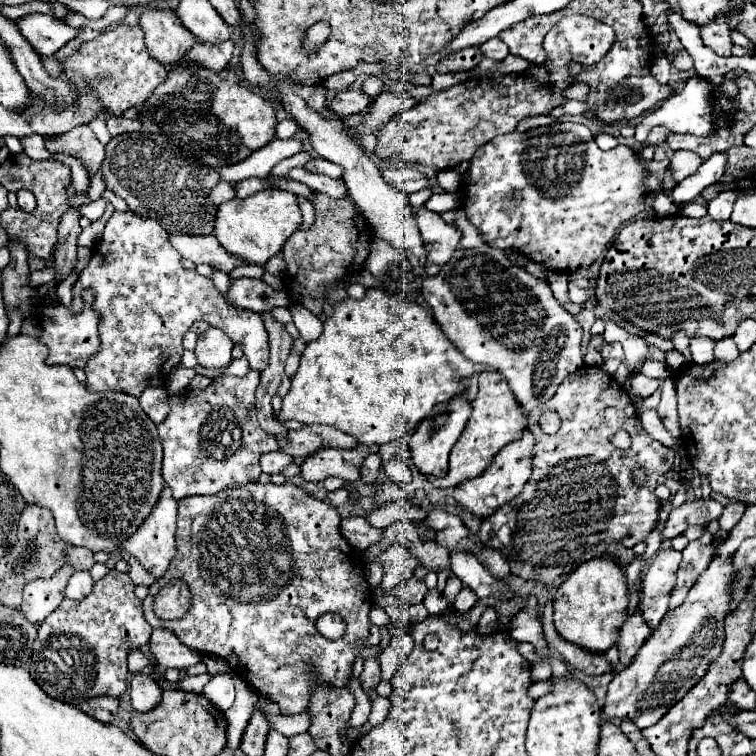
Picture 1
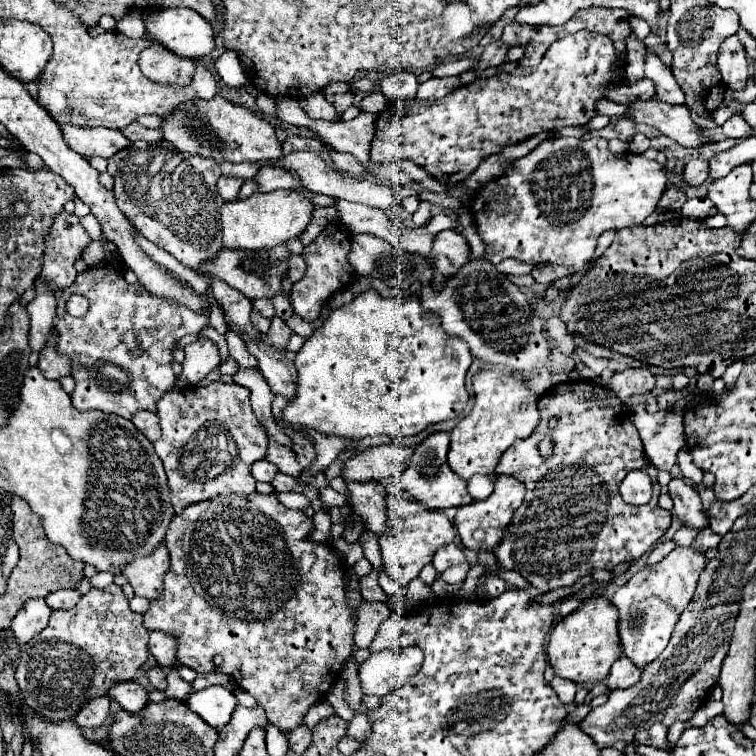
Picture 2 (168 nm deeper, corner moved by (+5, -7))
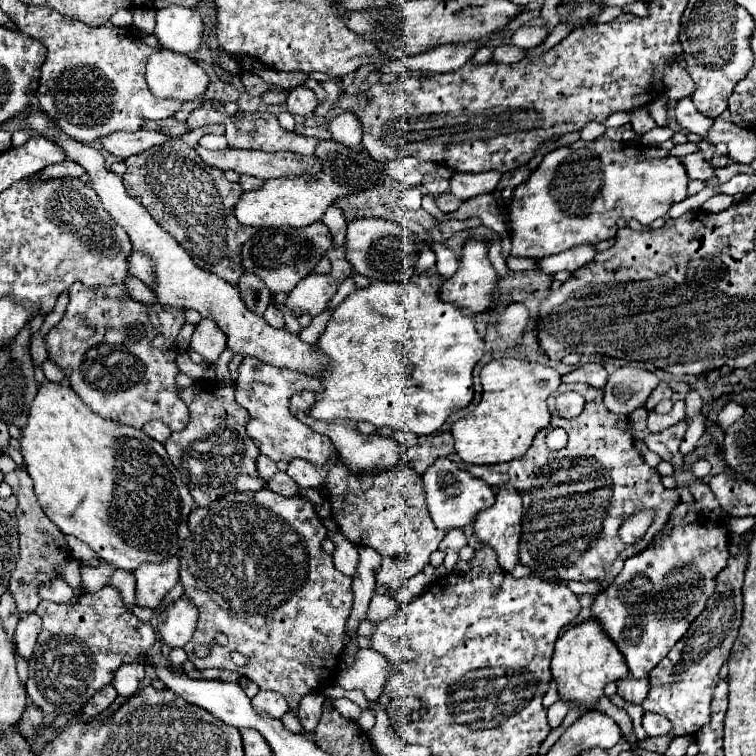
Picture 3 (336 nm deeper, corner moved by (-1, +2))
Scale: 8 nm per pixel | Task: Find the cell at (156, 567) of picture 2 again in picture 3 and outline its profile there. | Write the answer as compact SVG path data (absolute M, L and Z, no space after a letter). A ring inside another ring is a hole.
M169 556L163 564L141 564L133 574L137 578L137 604L155 608L179 582L179 558Z

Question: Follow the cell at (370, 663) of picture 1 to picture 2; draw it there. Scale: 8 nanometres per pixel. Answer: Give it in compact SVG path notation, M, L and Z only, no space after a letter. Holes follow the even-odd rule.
M363 707L363 711L359 711L355 717L353 717L353 721L349 723L349 727L347 727L347 735L351 735L351 737L355 737L355 739L359 739L359 741L367 741L367 737L369 737L369 733L371 733L371 725L369 725L369 717L367 717L367 709Z

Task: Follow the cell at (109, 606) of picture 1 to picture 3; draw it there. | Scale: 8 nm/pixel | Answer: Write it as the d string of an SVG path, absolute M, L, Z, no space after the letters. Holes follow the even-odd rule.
M103 586L97 592L81 592L67 604L41 602L35 610L43 620L43 630L39 632L35 652L29 658L29 680L27 694L35 706L39 706L49 716L77 714L89 702L89 698L103 686L111 684L113 674L119 666L127 662L141 662L143 656L155 644L155 630L149 622L141 622L125 606L121 592L113 586Z

